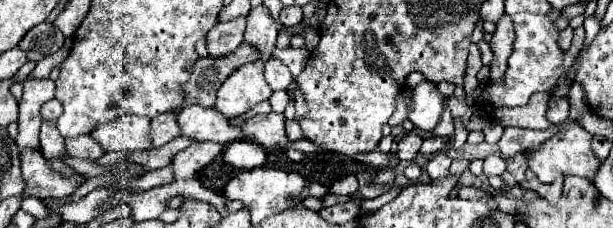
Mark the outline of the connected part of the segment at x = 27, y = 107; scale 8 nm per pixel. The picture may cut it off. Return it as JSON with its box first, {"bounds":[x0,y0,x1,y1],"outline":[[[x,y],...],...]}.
{"bounds":[16,78,54,148],"outline":[[[26,78],[22,82],[24,94],[20,100],[20,132],[16,136],[16,144],[20,148],[40,148],[38,130],[42,124],[40,108],[44,102],[54,98],[54,82],[50,78]]]}

